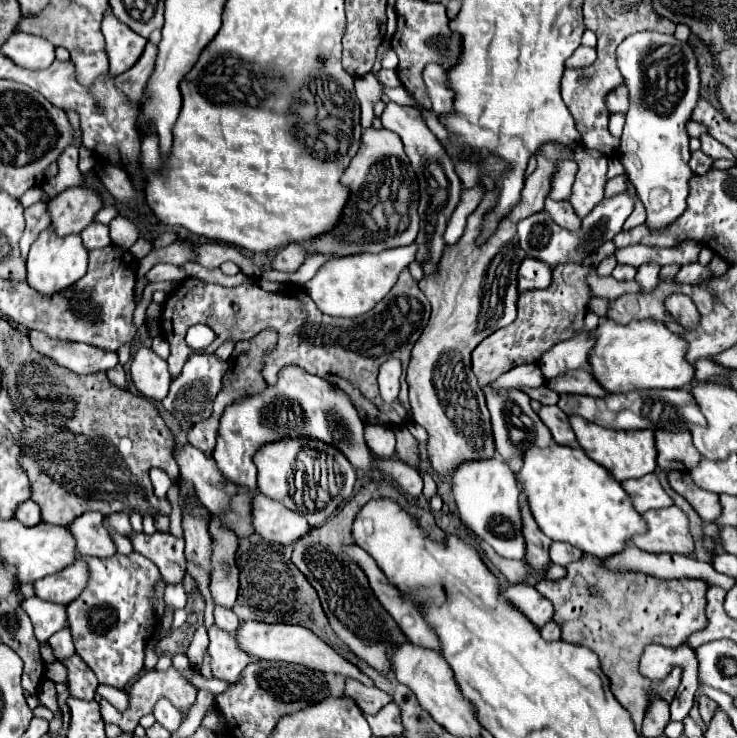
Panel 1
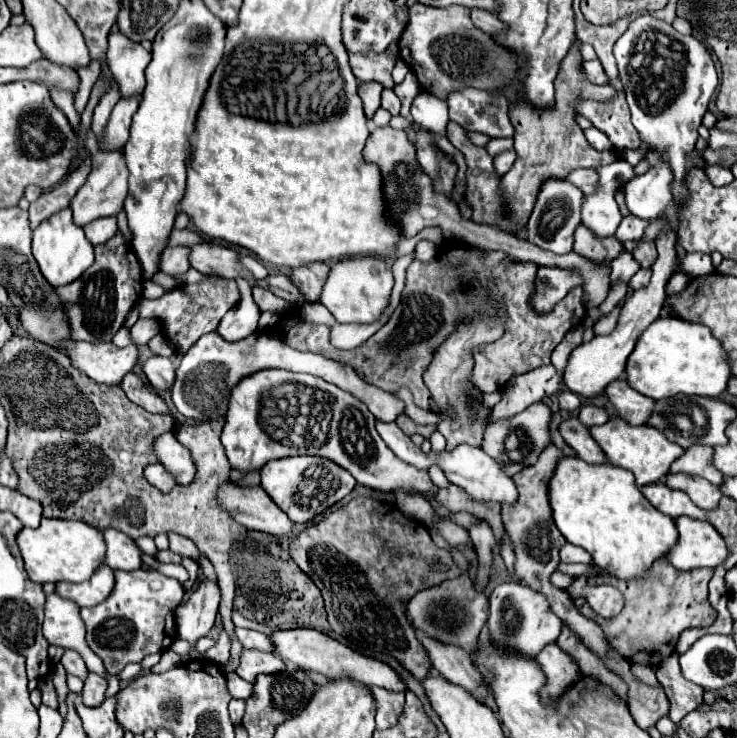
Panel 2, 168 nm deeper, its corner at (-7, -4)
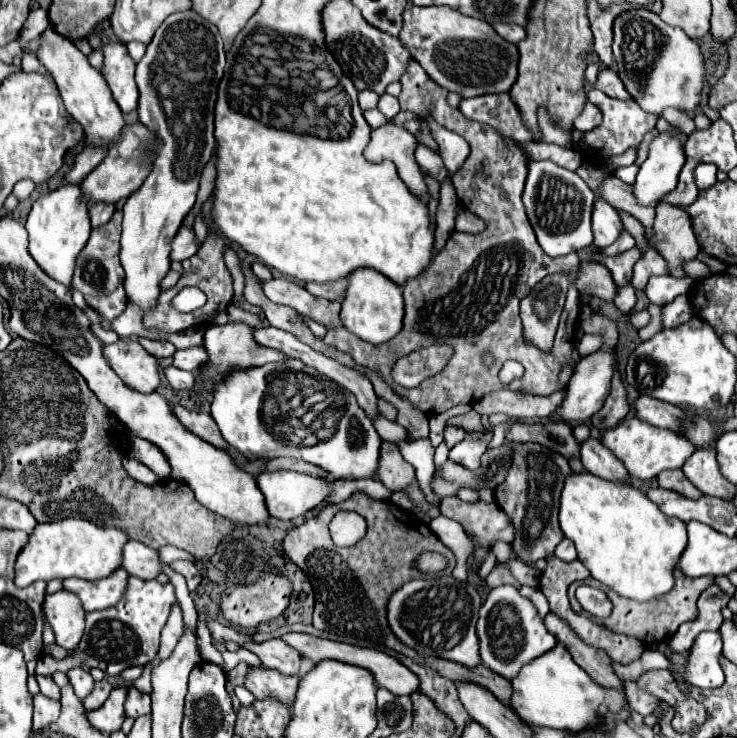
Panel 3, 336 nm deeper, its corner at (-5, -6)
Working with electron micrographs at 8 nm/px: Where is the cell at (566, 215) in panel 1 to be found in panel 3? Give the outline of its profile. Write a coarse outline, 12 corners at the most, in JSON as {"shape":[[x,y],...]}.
{"shape":[[638,248],[604,258],[600,252],[596,262],[604,264],[612,272],[618,286],[630,282],[632,268],[642,256]]}

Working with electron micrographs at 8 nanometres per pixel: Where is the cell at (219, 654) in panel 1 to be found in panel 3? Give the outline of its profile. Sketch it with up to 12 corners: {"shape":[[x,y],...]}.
{"shape":[[250,668],[244,686],[256,700],[292,706],[298,678]]}

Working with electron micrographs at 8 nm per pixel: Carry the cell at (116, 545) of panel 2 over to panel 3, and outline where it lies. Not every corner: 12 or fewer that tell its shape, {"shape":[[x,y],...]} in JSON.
{"shape":[[136,540],[124,546],[122,568],[152,580],[162,572],[158,550]]}

